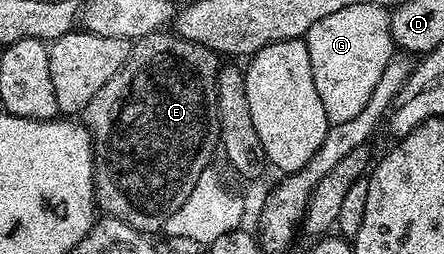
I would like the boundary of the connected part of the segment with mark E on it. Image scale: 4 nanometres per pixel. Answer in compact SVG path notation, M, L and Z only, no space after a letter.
M160 30L148 36L143 36L132 43L131 52L125 58L121 70L117 70L117 74L113 74L113 78L109 78L109 82L105 82L105 86L101 86L101 90L97 90L97 94L93 94L93 102L89 102L89 106L83 109L81 113L82 119L85 121L85 127L91 134L92 141L96 145L103 144L101 163L98 165L95 174L95 202L106 215L116 216L117 219L125 222L130 228L136 228L138 232L152 234L151 232L157 230L159 232L165 228L169 216L176 213L177 208L192 193L198 176L209 167L210 160L207 159L210 158L211 151L216 151L217 148L219 119L215 113L215 107L217 106L215 80L219 77L220 67L221 60L216 52L201 46L197 42L189 42L167 30Z

